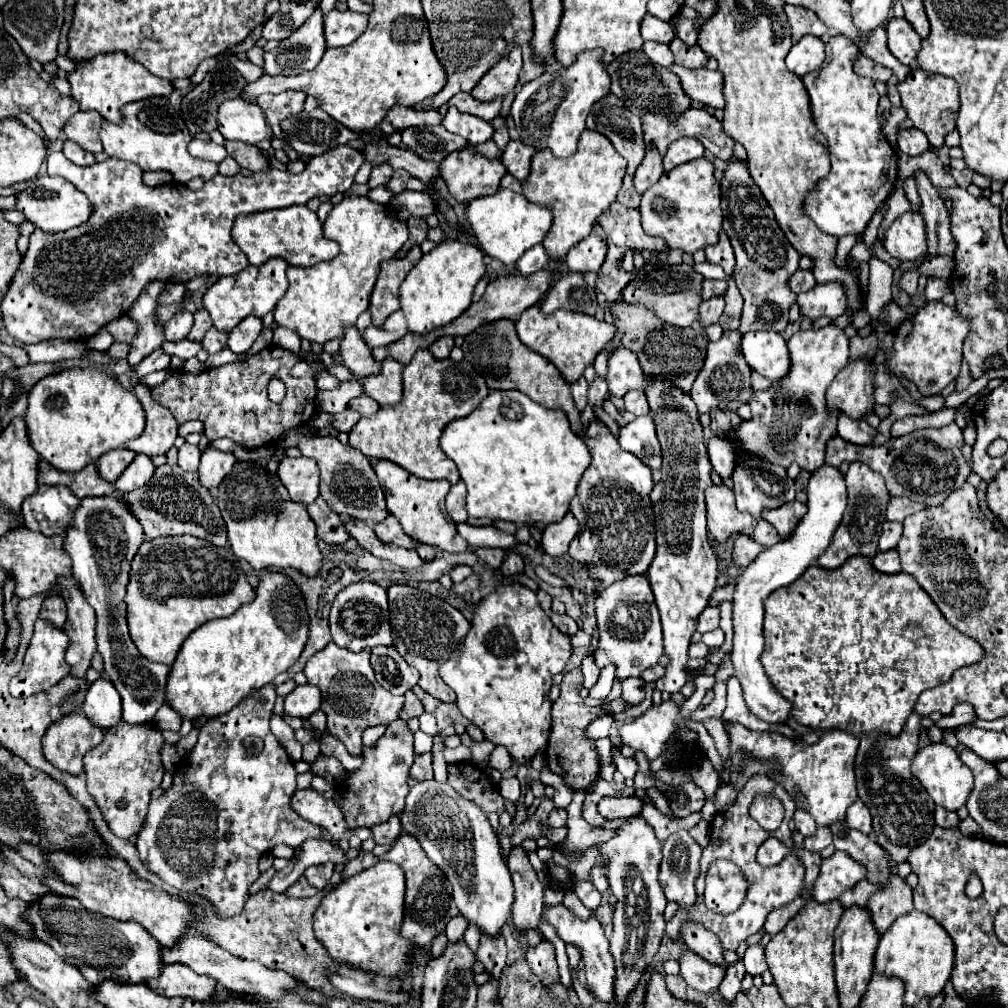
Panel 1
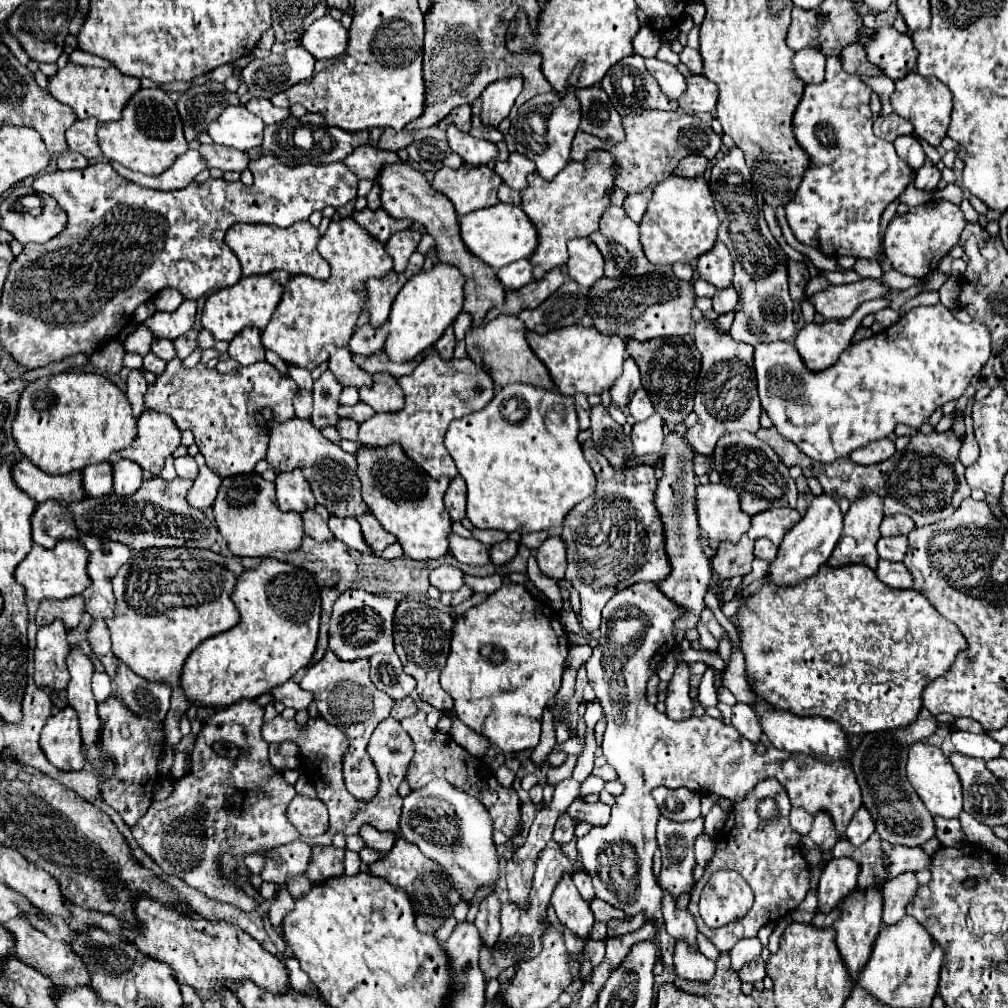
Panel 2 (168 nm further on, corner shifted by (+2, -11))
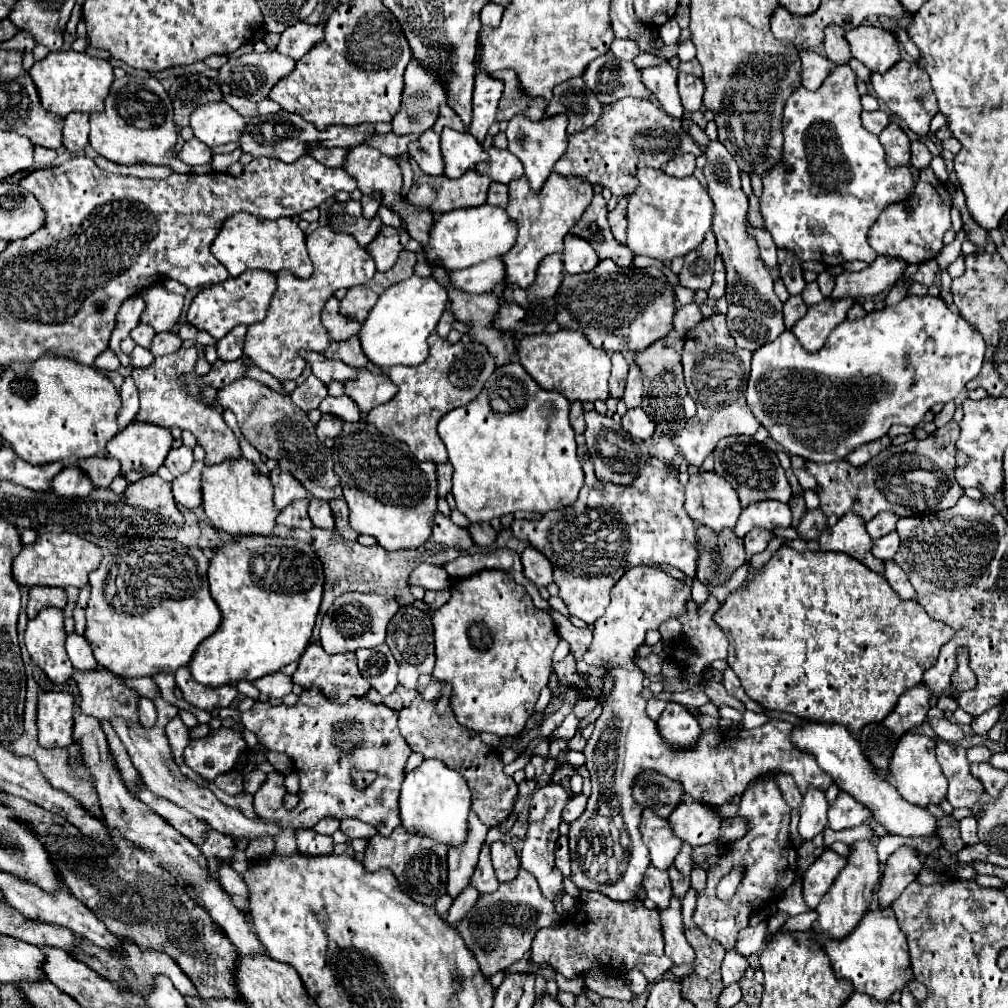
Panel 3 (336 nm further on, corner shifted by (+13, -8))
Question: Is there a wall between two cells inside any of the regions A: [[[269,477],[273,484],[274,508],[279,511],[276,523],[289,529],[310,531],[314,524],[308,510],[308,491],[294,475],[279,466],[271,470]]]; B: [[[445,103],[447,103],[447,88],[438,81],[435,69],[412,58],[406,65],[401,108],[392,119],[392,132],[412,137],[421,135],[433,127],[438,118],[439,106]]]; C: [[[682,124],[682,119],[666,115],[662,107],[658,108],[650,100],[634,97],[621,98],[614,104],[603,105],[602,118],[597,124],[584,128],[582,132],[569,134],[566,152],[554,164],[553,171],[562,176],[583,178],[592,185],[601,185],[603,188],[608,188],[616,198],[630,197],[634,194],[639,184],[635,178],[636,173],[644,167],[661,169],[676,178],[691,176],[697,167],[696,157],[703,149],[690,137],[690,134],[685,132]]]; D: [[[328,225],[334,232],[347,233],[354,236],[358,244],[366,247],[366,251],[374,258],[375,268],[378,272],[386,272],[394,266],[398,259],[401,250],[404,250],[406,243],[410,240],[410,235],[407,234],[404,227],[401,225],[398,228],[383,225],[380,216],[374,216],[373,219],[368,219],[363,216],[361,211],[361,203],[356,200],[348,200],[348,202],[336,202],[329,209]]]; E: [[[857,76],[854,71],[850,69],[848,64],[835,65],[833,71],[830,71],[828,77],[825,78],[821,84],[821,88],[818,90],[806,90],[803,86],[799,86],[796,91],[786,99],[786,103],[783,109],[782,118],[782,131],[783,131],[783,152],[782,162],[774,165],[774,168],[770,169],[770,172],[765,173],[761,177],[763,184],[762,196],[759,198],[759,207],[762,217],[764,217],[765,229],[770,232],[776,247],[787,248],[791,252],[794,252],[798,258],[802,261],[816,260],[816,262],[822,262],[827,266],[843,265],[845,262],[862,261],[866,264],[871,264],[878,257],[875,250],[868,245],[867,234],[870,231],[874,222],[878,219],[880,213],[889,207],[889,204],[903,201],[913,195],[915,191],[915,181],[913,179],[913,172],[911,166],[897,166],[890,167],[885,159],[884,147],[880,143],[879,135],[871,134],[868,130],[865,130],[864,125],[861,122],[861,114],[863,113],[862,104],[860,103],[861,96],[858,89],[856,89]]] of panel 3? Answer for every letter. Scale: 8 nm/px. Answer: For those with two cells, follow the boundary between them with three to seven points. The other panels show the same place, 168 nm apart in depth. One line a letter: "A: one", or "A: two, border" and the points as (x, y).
A: two, border (308, 497), (295, 499), (278, 510)
B: one
C: two, border (696, 155), (693, 152), (677, 153), (661, 168)
D: two, border (382, 224), (377, 234), (366, 247)
E: one

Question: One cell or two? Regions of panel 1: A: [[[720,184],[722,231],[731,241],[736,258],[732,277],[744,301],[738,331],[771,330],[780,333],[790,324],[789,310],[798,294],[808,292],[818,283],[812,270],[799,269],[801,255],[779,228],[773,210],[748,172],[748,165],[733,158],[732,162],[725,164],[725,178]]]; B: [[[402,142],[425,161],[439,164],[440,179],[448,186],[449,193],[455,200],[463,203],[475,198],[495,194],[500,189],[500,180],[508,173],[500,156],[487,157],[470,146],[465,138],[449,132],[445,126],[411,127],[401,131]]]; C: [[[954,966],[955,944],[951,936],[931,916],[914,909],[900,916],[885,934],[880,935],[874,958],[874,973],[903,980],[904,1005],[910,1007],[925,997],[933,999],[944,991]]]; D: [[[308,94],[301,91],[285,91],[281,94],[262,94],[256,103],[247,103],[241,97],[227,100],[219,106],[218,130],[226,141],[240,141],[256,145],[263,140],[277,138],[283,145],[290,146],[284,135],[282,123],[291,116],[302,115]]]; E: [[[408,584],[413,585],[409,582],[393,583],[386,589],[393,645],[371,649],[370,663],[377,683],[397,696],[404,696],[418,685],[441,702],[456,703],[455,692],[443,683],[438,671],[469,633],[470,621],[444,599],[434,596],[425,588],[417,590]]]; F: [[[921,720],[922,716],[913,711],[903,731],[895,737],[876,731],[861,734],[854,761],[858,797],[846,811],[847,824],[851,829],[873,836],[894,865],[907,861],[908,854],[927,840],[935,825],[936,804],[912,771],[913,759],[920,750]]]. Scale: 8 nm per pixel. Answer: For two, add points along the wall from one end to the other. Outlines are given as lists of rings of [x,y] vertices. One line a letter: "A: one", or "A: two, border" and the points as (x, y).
A: two, border (798, 268), (788, 279), (788, 286), (797, 295)
B: two, border (468, 144), (451, 151), (438, 163)
C: one
D: two, border (256, 102), (270, 125), (274, 136)
E: two, border (393, 644), (398, 653), (418, 671), (418, 684)
F: two, border (857, 797), (869, 811), (871, 834)

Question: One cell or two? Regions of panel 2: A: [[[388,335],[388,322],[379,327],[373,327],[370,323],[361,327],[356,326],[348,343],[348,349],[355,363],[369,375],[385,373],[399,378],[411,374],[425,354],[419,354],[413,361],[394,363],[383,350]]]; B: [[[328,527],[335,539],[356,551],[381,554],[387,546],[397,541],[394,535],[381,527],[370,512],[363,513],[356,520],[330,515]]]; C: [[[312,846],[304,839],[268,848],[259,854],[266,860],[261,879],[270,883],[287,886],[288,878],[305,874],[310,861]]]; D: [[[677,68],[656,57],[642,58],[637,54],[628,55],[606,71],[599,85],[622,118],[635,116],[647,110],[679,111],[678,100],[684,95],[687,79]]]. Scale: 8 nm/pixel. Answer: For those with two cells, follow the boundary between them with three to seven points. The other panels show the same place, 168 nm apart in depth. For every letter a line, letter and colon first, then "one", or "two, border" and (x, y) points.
A: two, border (382, 349), (379, 348), (374, 353), (366, 355), (352, 354)
B: two, border (356, 520), (360, 527), (361, 537), (373, 552)
C: one
D: two, border (644, 58), (643, 64), (657, 85), (669, 97), (677, 100)

